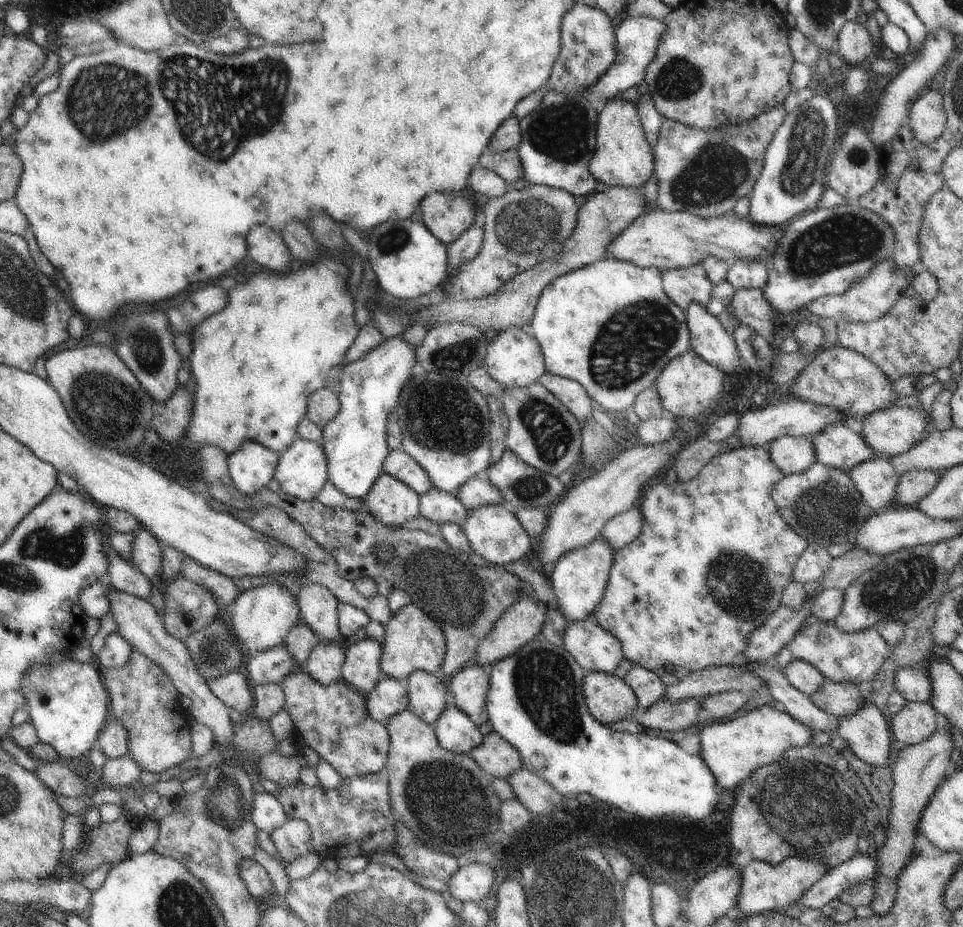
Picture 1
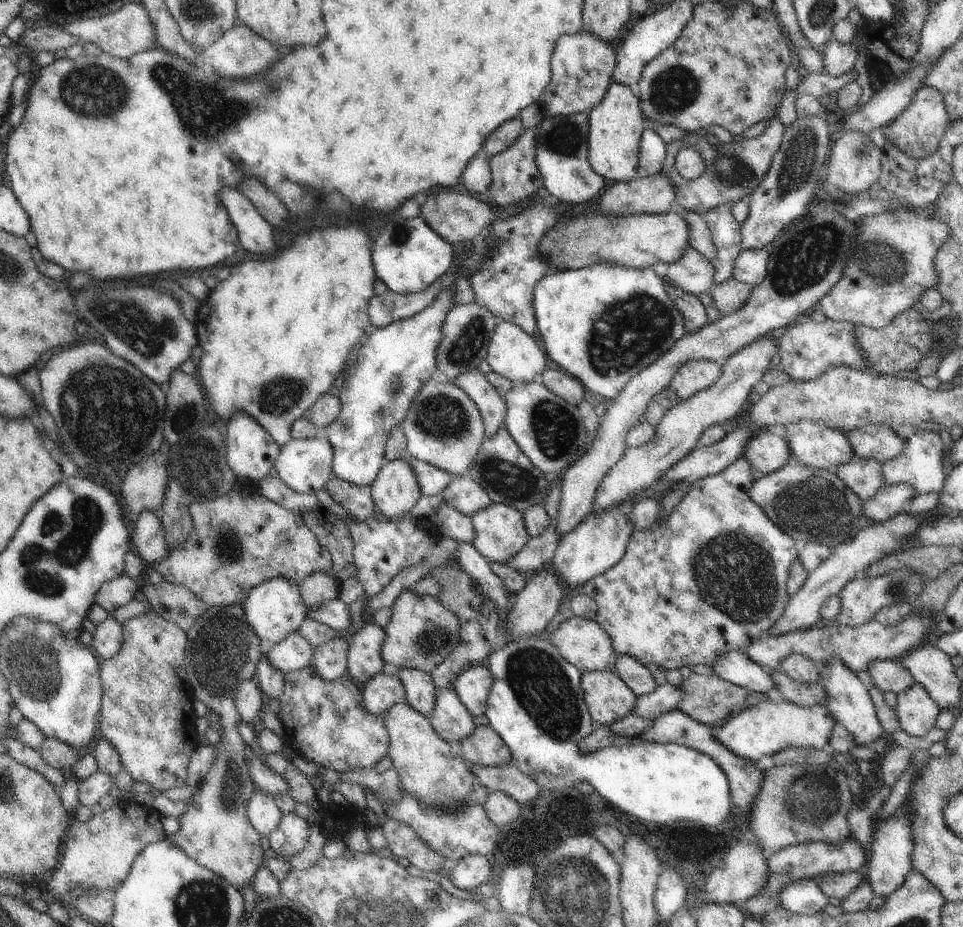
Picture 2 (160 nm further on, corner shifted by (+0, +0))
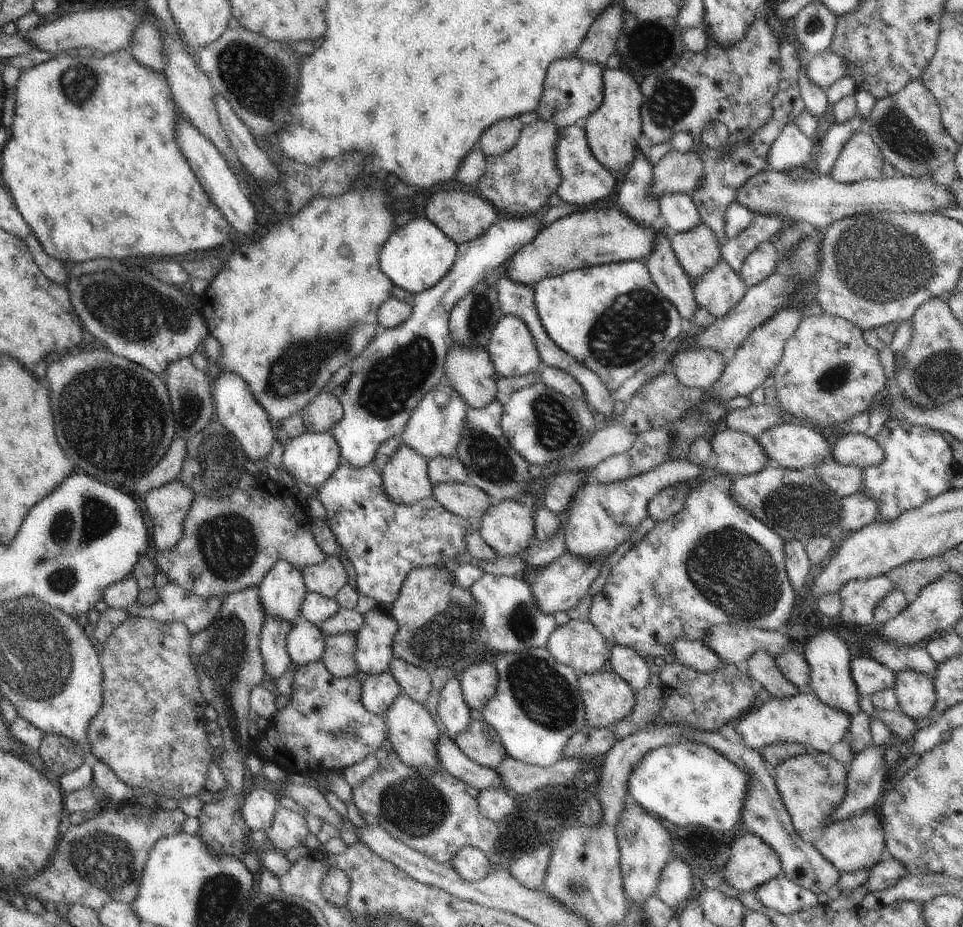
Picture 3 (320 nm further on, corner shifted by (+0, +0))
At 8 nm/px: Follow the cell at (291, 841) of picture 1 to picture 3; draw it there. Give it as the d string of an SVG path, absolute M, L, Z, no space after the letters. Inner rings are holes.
M279 806L274 814L274 822L267 832L267 839L276 851L287 853L288 850L304 844L308 834L307 821L302 813Z

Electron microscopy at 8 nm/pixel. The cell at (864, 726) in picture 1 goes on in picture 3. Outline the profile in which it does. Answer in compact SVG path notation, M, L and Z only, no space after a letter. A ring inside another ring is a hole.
M830 628L816 632L804 645L804 658L810 664L810 688L818 700L824 702L826 706L842 710L850 715L850 718L859 714L862 709L859 706L860 692L852 680L850 674L850 662L852 657L848 646L844 640L838 638Z

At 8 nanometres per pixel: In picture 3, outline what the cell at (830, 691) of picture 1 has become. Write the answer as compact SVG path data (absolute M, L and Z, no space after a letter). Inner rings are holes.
M758 650L748 658L743 669L751 679L760 681L762 687L772 694L772 697L790 698L798 694L799 688L794 686L777 668L775 658L768 656L764 650Z

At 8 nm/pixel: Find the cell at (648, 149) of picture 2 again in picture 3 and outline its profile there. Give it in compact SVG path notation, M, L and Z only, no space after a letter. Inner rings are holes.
M639 151L616 192L619 210L640 222L640 226L654 226L660 214L658 200L650 196L654 167Z

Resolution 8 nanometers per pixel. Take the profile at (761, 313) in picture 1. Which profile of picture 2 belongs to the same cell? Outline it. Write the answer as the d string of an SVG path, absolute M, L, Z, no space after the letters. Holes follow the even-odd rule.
M731 277L730 280L726 280L718 286L713 286L710 294L712 300L714 300L714 306L724 316L727 316L736 312L736 310L740 310L748 302L752 290L754 290L754 287L750 284L739 282L736 278Z

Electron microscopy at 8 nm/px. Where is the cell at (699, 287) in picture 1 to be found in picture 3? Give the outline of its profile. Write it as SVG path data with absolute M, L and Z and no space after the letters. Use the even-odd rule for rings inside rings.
M698 224L696 230L680 232L672 238L672 250L692 282L713 270L720 261L722 245L706 224Z

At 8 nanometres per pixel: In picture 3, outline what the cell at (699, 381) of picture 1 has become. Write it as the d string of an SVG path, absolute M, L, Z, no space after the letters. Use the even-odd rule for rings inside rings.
M694 346L674 356L672 371L686 388L708 389L724 373L726 364L716 350Z

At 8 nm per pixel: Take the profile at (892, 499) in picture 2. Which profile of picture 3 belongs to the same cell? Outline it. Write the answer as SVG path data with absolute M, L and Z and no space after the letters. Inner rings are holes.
M864 492L846 497L842 499L842 520L837 529L839 532L850 530L854 534L875 521L876 514L880 514L876 500Z

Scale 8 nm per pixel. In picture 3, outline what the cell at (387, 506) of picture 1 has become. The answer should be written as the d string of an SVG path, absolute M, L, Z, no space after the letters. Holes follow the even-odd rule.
M401 445L383 467L382 486L390 502L412 504L432 495L432 482L428 478L428 460Z

